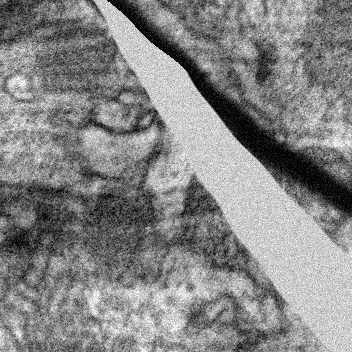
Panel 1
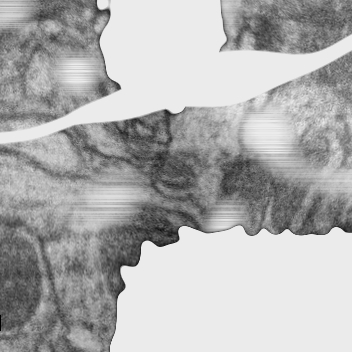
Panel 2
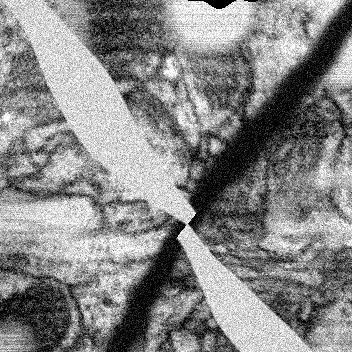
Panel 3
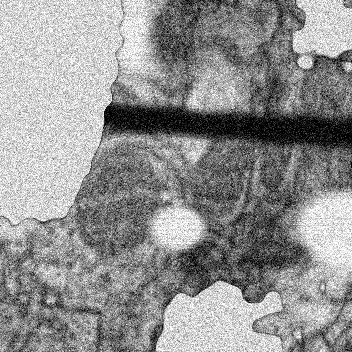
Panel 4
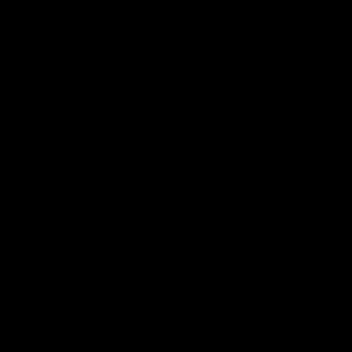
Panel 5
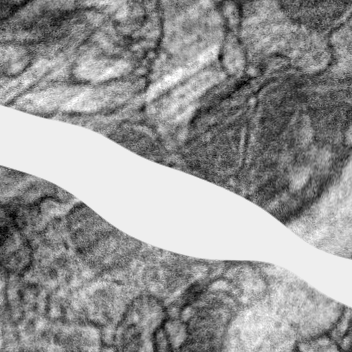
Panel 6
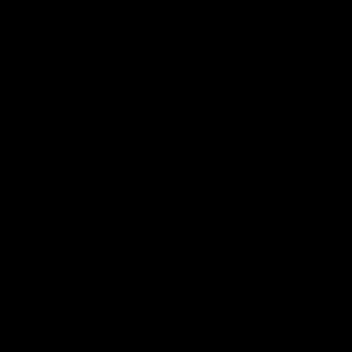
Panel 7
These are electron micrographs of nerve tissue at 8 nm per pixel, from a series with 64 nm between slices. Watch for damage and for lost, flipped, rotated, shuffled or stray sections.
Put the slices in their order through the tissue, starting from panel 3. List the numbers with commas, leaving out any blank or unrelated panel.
3, 2, 4, 6, 1

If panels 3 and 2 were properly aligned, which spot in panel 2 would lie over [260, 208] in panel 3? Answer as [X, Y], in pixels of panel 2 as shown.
[260, 217]

